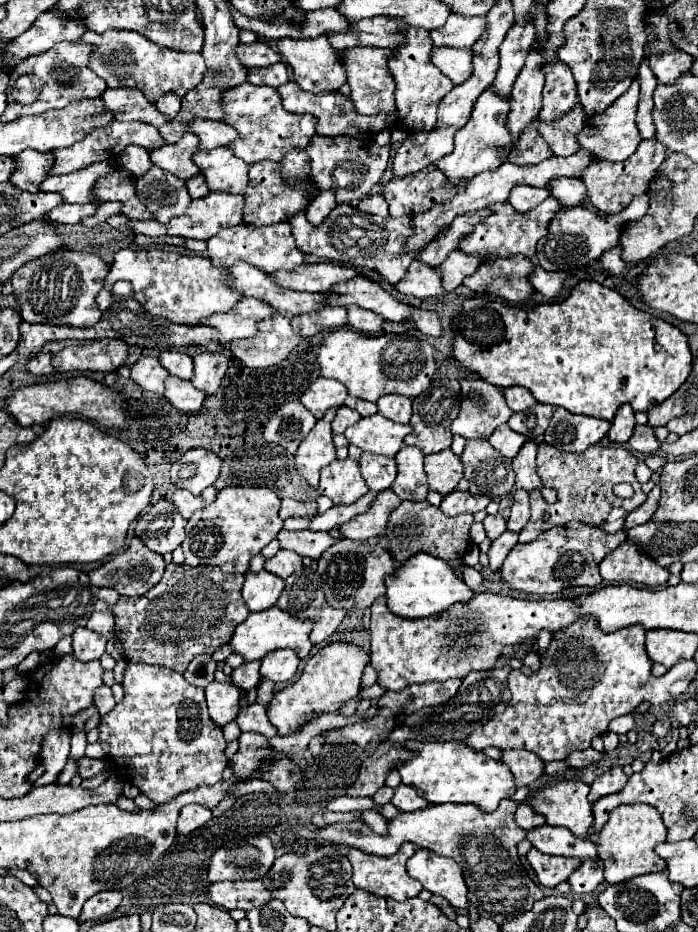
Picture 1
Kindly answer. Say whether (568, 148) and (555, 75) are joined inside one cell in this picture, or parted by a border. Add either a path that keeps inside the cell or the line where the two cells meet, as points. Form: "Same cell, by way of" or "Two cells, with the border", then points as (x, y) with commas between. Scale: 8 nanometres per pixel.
Two cells, with the border (538, 124), (551, 125), (552, 123), (560, 121), (560, 119), (562, 117), (565, 117), (572, 109), (574, 109), (574, 107), (578, 103)

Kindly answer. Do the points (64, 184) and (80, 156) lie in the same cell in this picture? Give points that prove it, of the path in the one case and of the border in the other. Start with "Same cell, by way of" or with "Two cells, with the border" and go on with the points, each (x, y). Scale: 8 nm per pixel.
Two cells, with the border (50, 176), (67, 175), (68, 173), (86, 168), (88, 165), (93, 165), (100, 161), (111, 161), (113, 158), (117, 158)

